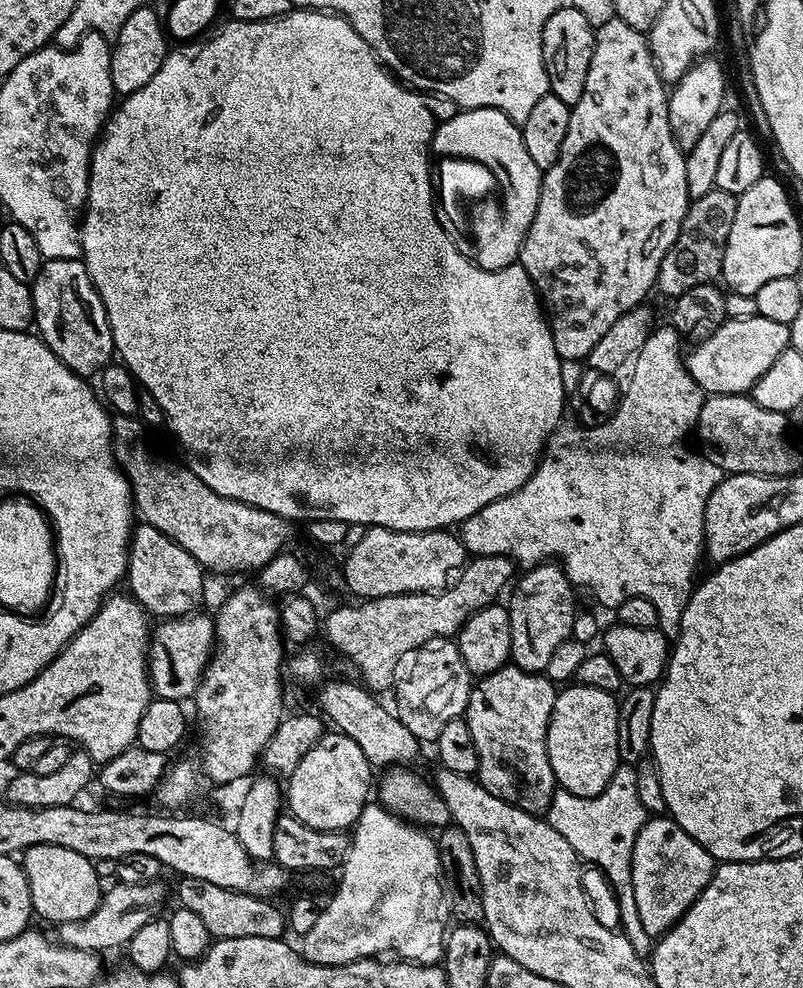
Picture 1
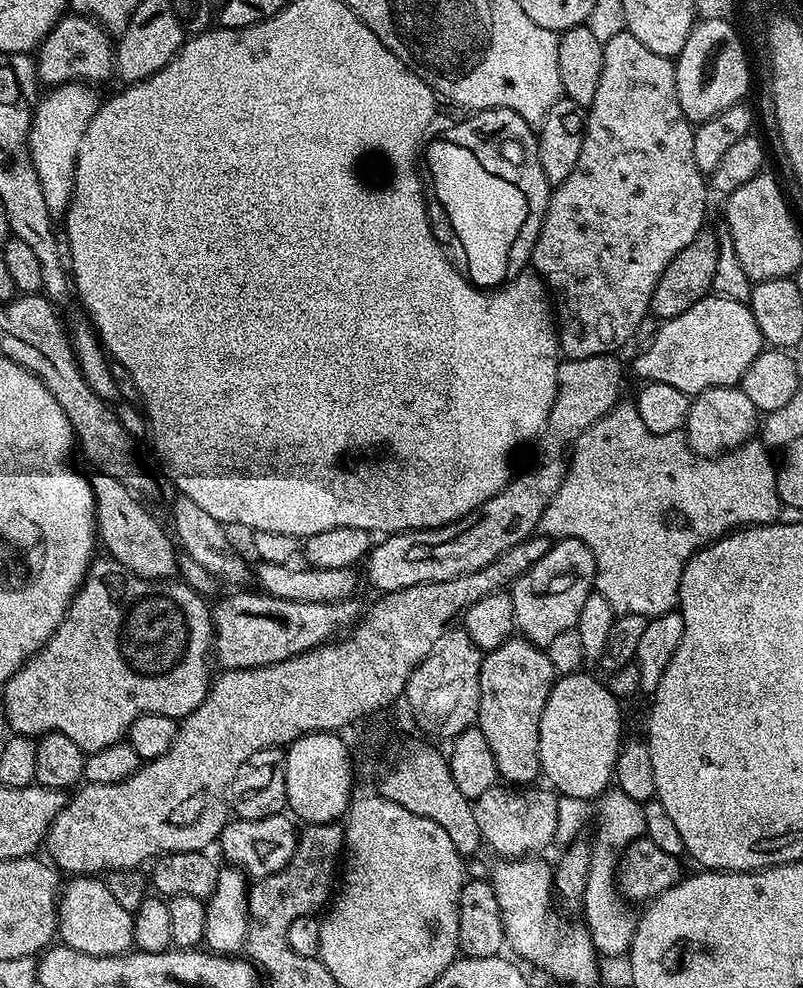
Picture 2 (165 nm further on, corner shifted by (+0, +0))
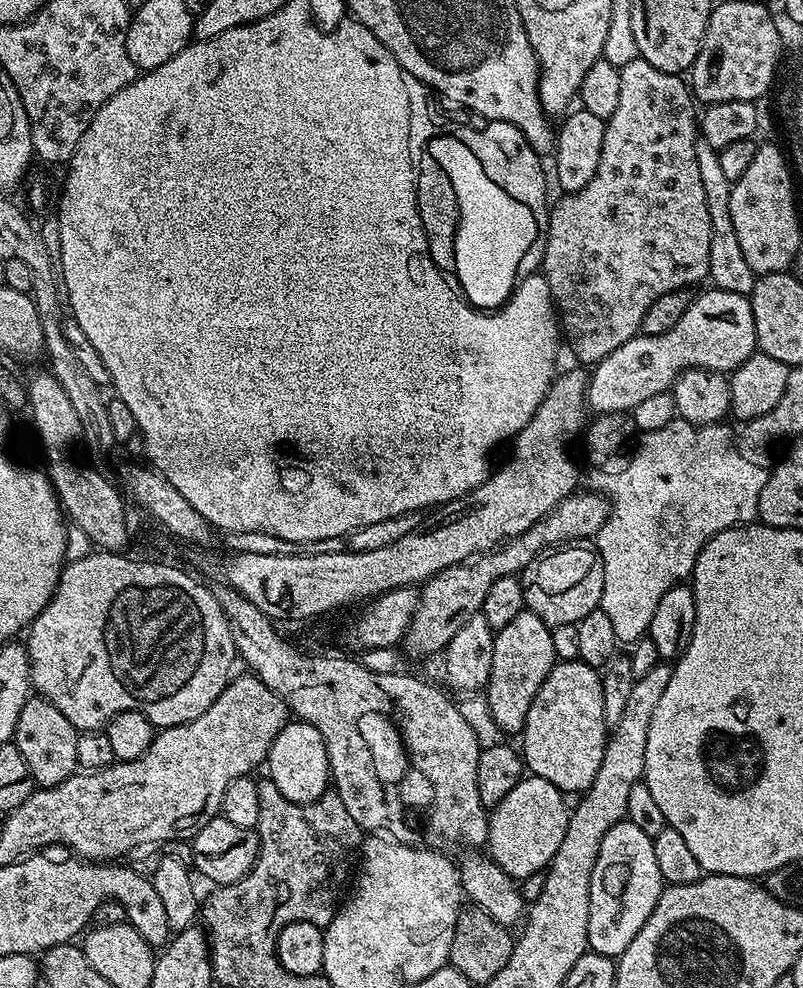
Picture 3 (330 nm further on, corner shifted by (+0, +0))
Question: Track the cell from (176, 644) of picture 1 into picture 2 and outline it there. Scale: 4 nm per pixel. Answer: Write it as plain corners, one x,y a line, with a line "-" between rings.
248,590
233,591
233,596
220,600
211,609
212,623
214,625
214,660
221,665
221,669
229,668
261,668
278,662
286,662
298,654
319,644
327,644
333,638
347,633
362,616
362,604
359,599
339,600
323,604
322,602
290,602
282,598
266,596
259,591

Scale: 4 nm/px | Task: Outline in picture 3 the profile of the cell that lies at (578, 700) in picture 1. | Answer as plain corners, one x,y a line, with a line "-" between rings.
580,659
558,662
534,694
530,714
526,714
522,755
527,771
553,783
564,794
582,794
594,782
598,766
602,766
610,728
604,722
600,677
597,669

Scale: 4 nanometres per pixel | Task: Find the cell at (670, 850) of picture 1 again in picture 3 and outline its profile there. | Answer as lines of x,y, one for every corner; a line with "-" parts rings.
627,818
619,820
602,838
602,846
598,849
598,862
594,862
594,874
590,878
590,922
588,923
588,946
591,951
618,958
634,942
634,934
646,926
646,918
654,910
660,893
666,885
658,870
658,858
654,858
652,837
642,834
634,822

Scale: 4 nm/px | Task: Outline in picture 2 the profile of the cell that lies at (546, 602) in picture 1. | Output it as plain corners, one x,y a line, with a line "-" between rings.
557,539
549,552
542,554
526,574
518,577
510,585
510,595
514,602
514,618
516,628
523,639
532,644
537,644
542,649
547,649
550,642
554,642
554,637
562,634
562,630
575,628
578,622
578,614
582,611
582,605
586,603
586,598
594,590
596,582
596,563
594,554
581,540

